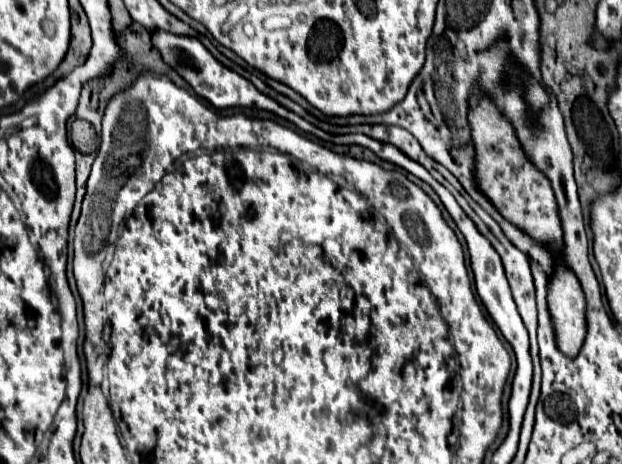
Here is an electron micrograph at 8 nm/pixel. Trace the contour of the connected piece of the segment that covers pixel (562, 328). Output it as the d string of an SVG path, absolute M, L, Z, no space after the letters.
M559 268L549 280L549 310L559 348L567 356L575 356L585 338L585 296L567 268Z

